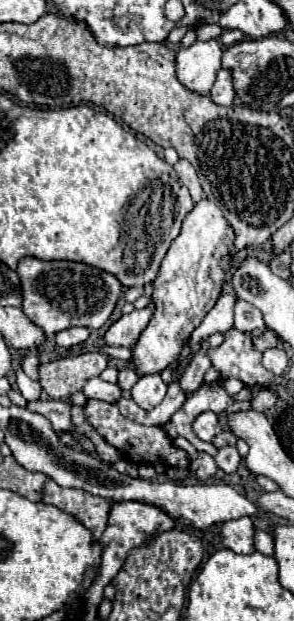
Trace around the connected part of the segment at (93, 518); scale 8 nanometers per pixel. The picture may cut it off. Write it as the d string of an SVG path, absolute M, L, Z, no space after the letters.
M55 480L45 482L43 502L61 508L63 512L79 520L83 526L87 526L95 542L101 538L107 526L107 514L111 512L111 506L117 504L115 500L93 496L79 488L61 488Z

